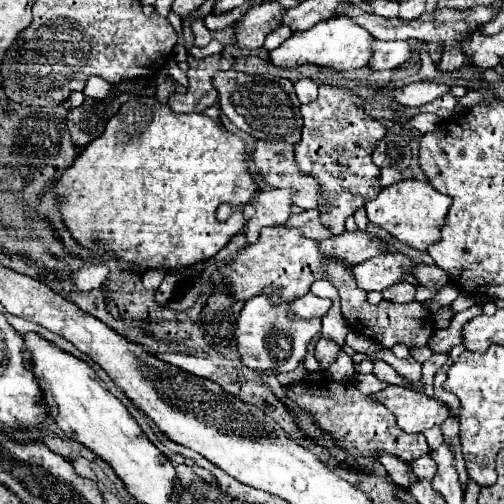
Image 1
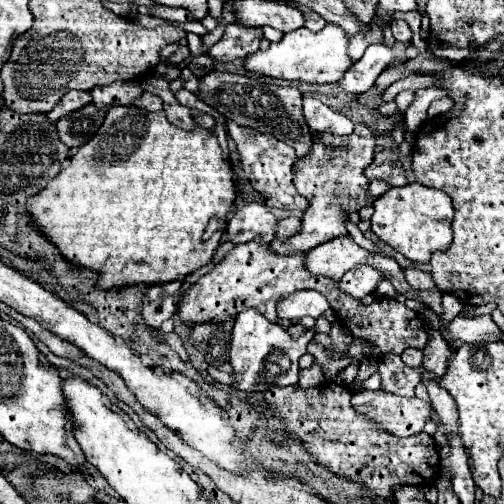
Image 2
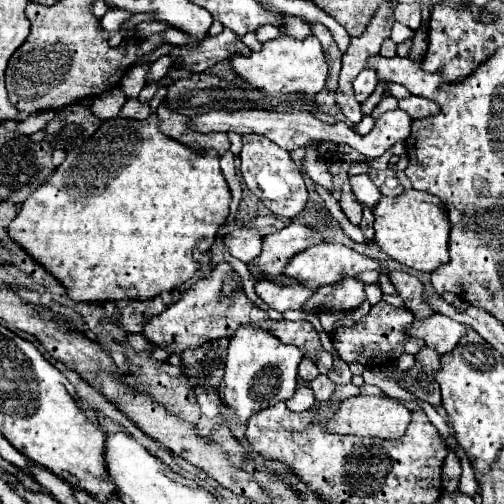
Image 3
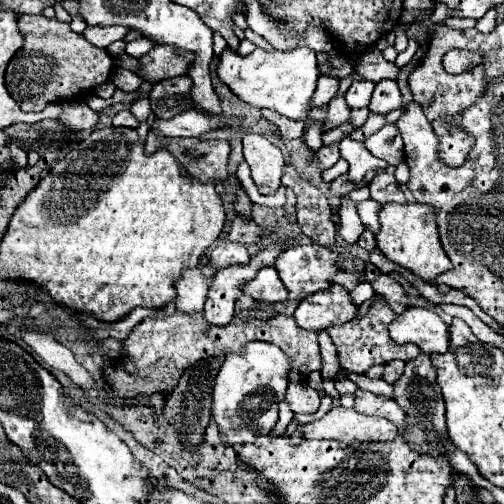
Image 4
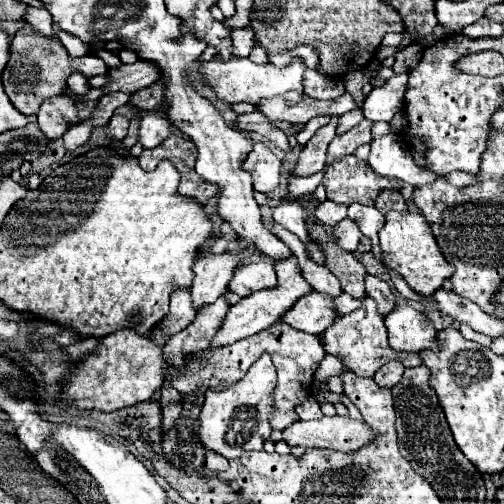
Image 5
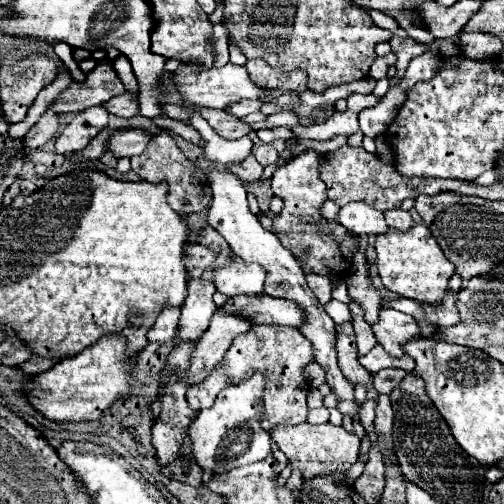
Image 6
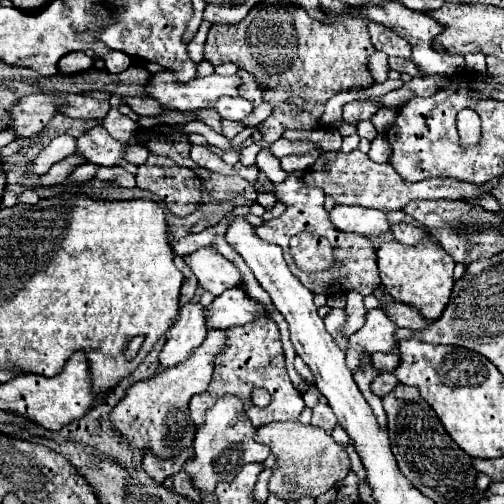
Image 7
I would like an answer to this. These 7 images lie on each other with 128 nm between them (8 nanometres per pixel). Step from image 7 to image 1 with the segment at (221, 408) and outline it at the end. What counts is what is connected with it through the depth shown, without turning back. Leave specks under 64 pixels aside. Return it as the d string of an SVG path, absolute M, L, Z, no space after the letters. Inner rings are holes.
M266 294L250 298L236 322L236 346L240 352L240 360L244 366L252 370L272 370L274 374L294 370L302 358L306 356L306 346L314 334L322 330L320 320L290 320L288 318L288 304L274 306Z

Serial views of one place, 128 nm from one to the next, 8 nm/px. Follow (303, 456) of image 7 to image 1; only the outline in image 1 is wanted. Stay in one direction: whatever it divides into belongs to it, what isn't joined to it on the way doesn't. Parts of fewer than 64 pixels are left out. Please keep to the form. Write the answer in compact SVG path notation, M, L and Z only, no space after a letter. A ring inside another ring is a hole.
M388 386L370 394L370 398L384 404L396 416L396 424L408 434L440 426L448 418L448 408L442 402L428 398L424 392L402 386Z

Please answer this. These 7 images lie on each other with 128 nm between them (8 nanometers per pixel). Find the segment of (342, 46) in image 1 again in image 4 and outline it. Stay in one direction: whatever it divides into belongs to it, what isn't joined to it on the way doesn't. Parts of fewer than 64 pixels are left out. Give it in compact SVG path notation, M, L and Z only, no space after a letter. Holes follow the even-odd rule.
M300 46L288 52L266 52L262 48L256 48L248 56L240 56L238 52L224 50L218 64L218 78L246 104L256 108L270 108L276 110L282 116L288 116L292 120L304 120L310 122L308 116L308 104L316 90L318 82L318 64L316 64L316 52L308 46ZM314 122L310 128L306 128L306 144L308 144L308 148L312 148L314 152L318 152L318 148L322 146L320 128L322 128L320 122Z

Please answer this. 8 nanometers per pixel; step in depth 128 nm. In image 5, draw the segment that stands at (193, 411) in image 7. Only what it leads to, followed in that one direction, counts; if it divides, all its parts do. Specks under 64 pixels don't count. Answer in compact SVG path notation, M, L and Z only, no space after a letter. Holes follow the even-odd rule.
M276 322L270 328L254 334L246 340L234 342L232 346L222 346L212 352L202 350L198 354L192 354L192 358L186 360L188 364L184 366L184 370L174 372L172 386L184 396L196 396L206 390L224 390L230 384L236 384L262 354L270 354L274 360L274 366L278 370L278 384L276 384L276 392L272 394L274 410L272 410L270 426L272 426L272 430L284 430L286 426L300 420L296 416L296 406L300 406L310 396L314 372L326 354L320 338L314 334L304 334L304 332L294 330L288 324Z

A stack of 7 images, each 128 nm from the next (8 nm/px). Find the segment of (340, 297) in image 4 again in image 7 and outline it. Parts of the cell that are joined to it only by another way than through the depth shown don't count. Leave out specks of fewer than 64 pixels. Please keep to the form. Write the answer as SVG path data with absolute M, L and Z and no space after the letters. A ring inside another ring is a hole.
M232 288L228 292L222 292L212 300L210 306L204 308L204 316L208 320L208 330L210 328L232 328L232 326L242 326L254 320L254 316L266 314L266 308L250 298L244 290Z

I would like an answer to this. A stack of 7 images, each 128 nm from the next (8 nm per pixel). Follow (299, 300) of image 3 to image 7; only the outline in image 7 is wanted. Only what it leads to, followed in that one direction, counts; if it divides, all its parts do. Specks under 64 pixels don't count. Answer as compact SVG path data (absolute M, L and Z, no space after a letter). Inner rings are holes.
M200 248L184 256L184 260L198 278L198 284L214 296L220 296L224 290L234 288L242 282L240 270L212 248Z

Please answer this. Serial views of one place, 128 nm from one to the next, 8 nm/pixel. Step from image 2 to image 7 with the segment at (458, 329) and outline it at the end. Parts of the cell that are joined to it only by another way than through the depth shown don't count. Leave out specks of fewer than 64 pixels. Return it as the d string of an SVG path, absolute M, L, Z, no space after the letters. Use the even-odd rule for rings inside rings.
M380 308L368 310L364 326L348 338L350 348L346 350L346 362L352 373L356 372L360 364L360 356L372 356L374 352L392 352L396 348L394 330L396 324L388 320Z

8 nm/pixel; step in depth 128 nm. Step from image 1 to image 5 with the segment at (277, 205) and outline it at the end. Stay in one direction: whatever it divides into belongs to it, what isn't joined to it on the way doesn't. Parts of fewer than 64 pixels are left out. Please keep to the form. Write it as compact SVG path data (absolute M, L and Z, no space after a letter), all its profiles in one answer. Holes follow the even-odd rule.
M208 254L196 260L192 272L194 282L190 288L192 306L200 310L204 304L212 304L226 292L234 268L238 266L238 254Z

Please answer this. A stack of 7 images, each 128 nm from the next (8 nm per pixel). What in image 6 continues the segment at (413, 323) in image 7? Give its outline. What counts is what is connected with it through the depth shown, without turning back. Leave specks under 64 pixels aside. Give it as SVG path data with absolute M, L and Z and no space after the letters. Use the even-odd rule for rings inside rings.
M446 292L442 304L438 306L428 306L420 304L422 310L426 312L426 318L434 326L454 326L460 322L460 316L456 312L456 296L452 292Z

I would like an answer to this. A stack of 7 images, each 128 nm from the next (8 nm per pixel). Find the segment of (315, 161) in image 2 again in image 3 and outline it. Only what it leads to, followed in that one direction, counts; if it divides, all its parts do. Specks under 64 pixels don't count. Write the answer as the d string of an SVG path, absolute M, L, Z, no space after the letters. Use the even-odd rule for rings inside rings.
M290 224L290 226L282 228L280 232L274 232L264 238L262 252L256 260L252 260L248 264L248 270L254 280L258 280L262 274L280 276L286 262L294 254L298 254L314 244L320 244L322 240L324 238L316 230L310 230L300 224Z

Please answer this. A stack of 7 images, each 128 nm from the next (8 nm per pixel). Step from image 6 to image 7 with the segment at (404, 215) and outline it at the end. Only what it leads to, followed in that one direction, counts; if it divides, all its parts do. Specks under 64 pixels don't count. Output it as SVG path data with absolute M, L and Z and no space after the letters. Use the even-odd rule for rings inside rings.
M394 224L390 230L392 230L392 236L394 236L398 242L408 244L408 246L418 244L420 240L424 240L424 236L428 236L426 230L416 228L416 226L410 226L410 224Z

